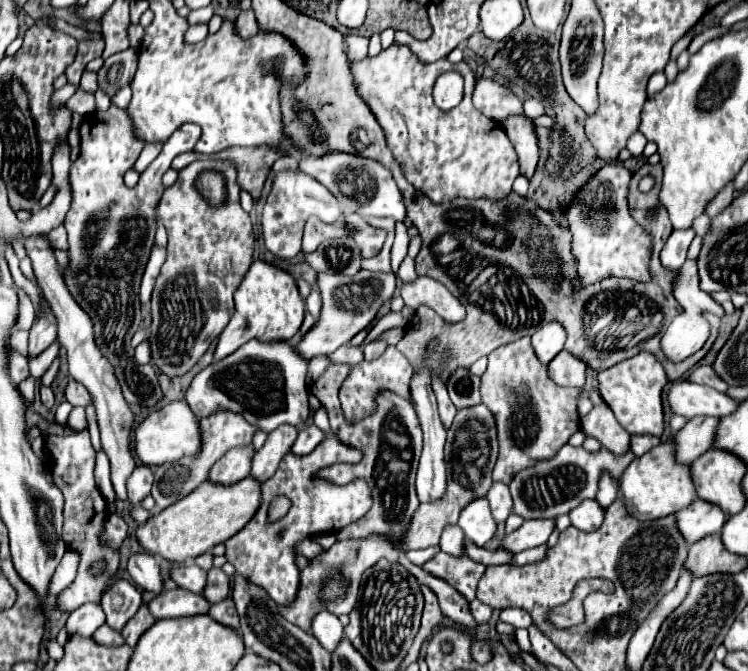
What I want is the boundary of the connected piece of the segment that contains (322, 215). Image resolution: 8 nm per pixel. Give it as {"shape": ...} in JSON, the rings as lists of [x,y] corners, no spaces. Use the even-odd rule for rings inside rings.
{"shape":[[[281,172],[273,182],[273,190],[263,208],[263,238],[267,250],[279,258],[293,258],[301,252],[301,236],[305,222],[317,216],[325,224],[333,224],[343,216],[339,200],[317,180],[311,180],[305,172]]]}

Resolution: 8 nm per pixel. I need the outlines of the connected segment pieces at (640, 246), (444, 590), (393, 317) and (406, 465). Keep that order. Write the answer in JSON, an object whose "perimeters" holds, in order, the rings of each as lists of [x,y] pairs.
{"perimeters":[[[[619,162],[605,164],[593,178],[589,178],[583,190],[579,190],[577,196],[565,208],[561,208],[569,220],[569,230],[573,236],[571,252],[577,260],[581,286],[595,284],[607,276],[631,278],[639,282],[651,280],[649,262],[653,240],[651,234],[631,218],[627,202],[631,176],[633,172]]],[[[405,554],[399,556],[397,562],[403,564],[421,584],[425,584],[427,588],[431,588],[435,592],[435,596],[439,598],[439,606],[441,606],[445,616],[449,616],[455,624],[459,624],[461,628],[467,628],[467,630],[473,630],[477,626],[475,620],[471,618],[469,608],[467,608],[467,600],[463,600],[463,596],[459,592],[455,592],[455,588],[451,588],[445,580],[439,580],[437,576],[431,576],[421,566],[409,562],[409,558]]],[[[408,306],[403,307],[403,311],[390,312],[386,316],[382,317],[369,332],[368,337],[365,339],[364,344],[372,342],[378,335],[386,331],[387,329],[394,327],[406,327],[412,319],[414,311]]],[[[331,364],[325,370],[325,374],[309,388],[309,392],[325,406],[333,434],[339,436],[343,442],[349,442],[351,446],[361,448],[363,452],[363,460],[359,464],[335,464],[322,469],[321,476],[333,484],[345,484],[355,478],[363,478],[367,480],[373,494],[371,510],[357,522],[339,530],[337,540],[349,540],[349,538],[363,540],[371,534],[395,536],[395,540],[399,540],[399,536],[405,536],[407,524],[411,522],[415,508],[419,508],[419,498],[415,494],[415,472],[417,472],[417,464],[423,448],[423,434],[419,428],[419,420],[411,402],[385,390],[379,394],[379,408],[371,416],[367,416],[357,424],[347,424],[341,412],[339,388],[349,372],[351,368],[345,364]]]]}

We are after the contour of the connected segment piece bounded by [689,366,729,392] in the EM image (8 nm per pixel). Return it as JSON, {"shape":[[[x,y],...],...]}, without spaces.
{"shape":[[[697,366],[691,376],[689,376],[691,382],[697,382],[697,384],[705,384],[705,386],[711,386],[711,388],[717,388],[717,390],[727,390],[729,384],[725,384],[725,380],[721,380],[715,370],[711,366]]]}

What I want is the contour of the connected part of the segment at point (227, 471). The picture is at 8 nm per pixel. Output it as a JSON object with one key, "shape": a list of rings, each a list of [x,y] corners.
{"shape":[[[253,446],[247,448],[233,448],[231,452],[227,452],[221,460],[217,460],[207,476],[209,482],[213,484],[235,484],[243,478],[249,476],[251,470],[251,458],[253,458],[255,450]]]}

